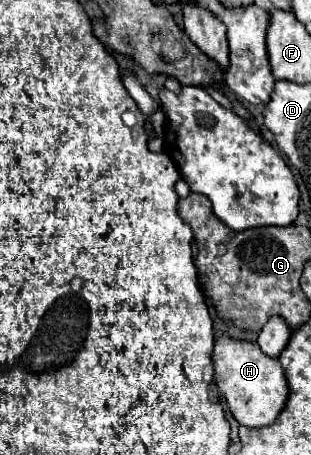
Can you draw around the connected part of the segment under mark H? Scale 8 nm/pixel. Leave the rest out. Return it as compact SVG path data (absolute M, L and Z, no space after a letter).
M220 336L212 350L214 362L214 384L226 398L226 404L234 420L242 426L262 428L272 424L288 402L288 382L278 358L266 356L256 340L238 340L230 336Z

